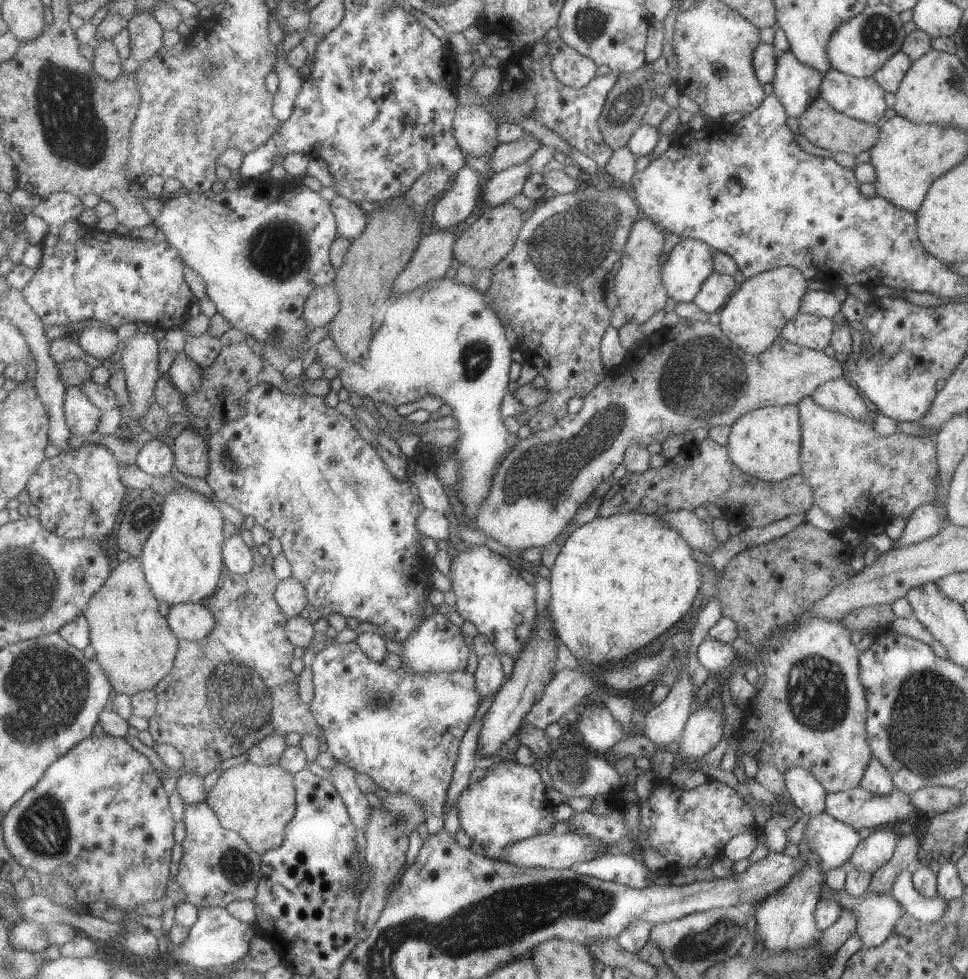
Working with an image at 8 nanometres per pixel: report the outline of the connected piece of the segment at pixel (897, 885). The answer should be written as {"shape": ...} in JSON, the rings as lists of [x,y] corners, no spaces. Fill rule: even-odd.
{"shape":[[[904,870],[896,878],[891,894],[903,906],[904,912],[925,923],[938,922],[947,913],[947,902],[938,896],[923,897],[913,885],[912,873]]]}

